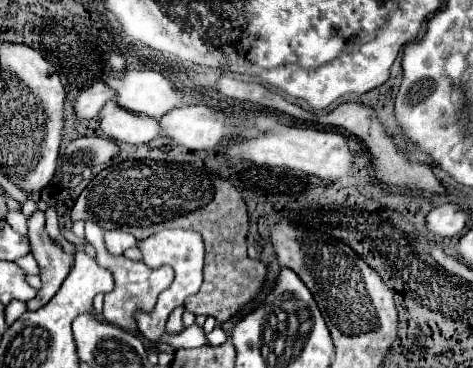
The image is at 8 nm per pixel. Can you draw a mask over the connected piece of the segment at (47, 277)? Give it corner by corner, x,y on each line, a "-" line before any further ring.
36,211
28,219
28,237
32,243
32,255
38,261
40,267
40,279
42,287
38,289
36,297
28,301
28,309
36,311
44,307
60,289
62,281
68,277
72,265
74,265
74,255
64,253
60,247
52,243
52,239
46,233
44,227
44,213

